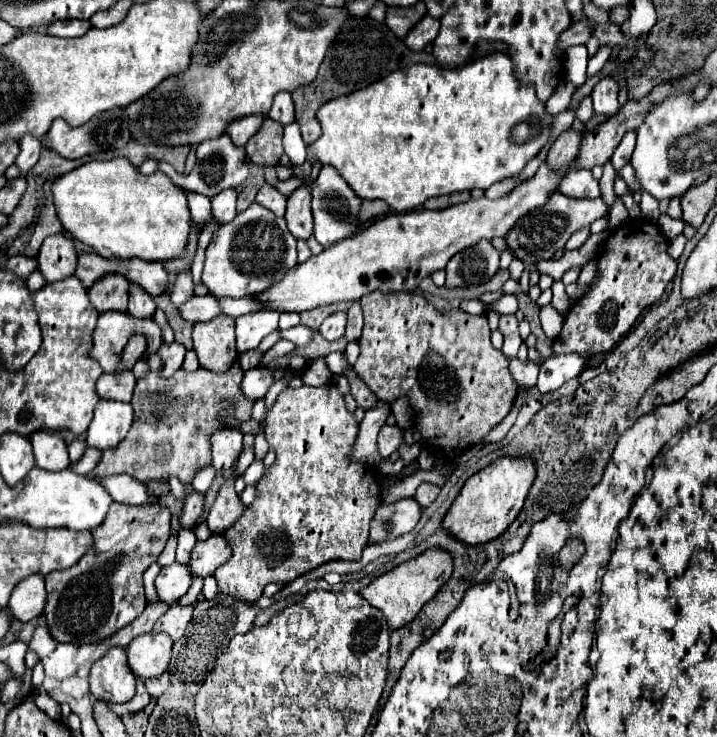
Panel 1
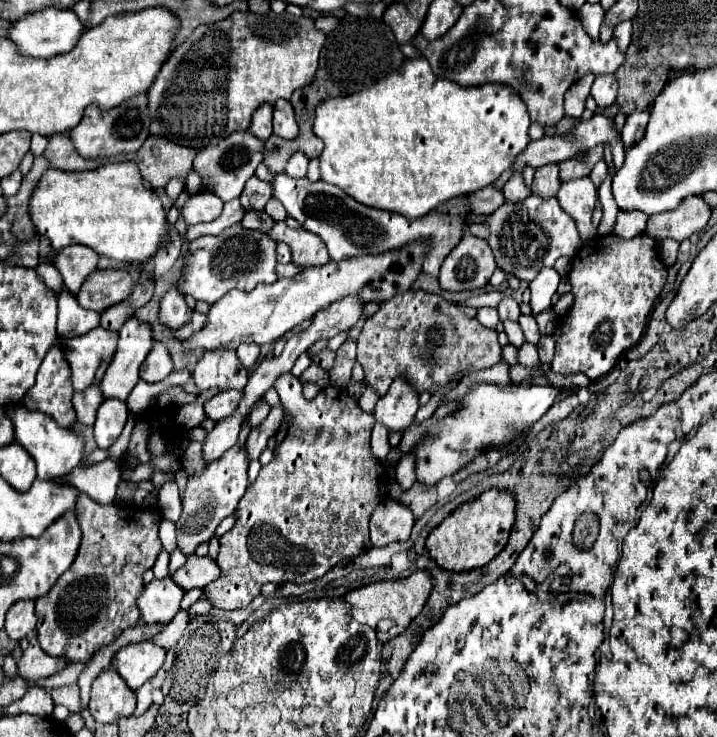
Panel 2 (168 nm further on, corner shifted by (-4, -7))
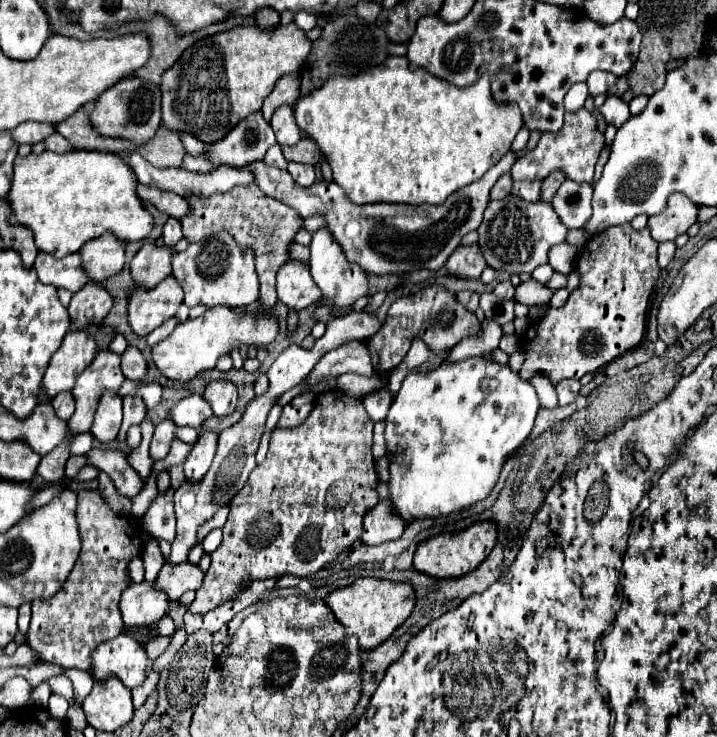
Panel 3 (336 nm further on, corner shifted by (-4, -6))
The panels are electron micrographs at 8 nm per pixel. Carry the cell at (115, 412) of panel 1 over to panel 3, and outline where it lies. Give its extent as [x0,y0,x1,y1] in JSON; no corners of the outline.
[90,392,122,444]

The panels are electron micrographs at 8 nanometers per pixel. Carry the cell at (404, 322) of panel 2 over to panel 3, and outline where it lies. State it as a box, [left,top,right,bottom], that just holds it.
[364,284,482,376]

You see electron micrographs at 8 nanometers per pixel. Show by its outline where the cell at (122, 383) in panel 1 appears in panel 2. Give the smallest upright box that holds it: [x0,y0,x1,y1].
[72,385,104,425]

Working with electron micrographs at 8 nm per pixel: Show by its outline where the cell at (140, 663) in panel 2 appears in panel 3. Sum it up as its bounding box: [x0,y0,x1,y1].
[92,634,150,690]

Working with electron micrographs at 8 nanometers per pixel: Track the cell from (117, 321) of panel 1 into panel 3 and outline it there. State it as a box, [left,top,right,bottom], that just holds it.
[42,330,98,396]

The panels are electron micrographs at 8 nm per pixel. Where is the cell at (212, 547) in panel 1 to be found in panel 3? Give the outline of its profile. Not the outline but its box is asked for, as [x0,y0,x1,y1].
[154,564,204,602]

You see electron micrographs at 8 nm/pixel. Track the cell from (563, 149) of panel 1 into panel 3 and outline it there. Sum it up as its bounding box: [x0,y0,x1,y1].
[512,180,542,202]

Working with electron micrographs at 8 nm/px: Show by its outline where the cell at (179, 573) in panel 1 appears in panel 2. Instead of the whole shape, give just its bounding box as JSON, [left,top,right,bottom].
[136,577,184,623]

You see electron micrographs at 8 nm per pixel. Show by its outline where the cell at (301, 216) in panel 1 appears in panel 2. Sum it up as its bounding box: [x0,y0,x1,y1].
[268,225,330,271]

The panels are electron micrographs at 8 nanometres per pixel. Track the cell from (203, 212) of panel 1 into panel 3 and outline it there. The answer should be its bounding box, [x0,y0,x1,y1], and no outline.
[180,134,206,156]

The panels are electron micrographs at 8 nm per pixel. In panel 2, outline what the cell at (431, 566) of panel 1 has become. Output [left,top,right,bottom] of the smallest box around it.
[344,571,432,643]

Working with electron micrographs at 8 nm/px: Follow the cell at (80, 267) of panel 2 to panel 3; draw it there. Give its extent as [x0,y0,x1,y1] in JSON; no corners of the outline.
[80,234,124,282]

